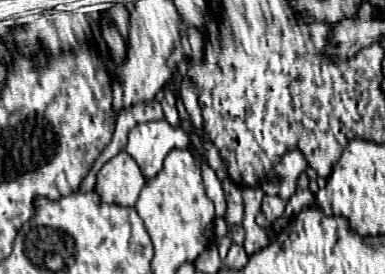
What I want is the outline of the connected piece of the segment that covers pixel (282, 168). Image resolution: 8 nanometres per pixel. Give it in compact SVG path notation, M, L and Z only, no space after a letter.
M288 151L278 165L270 171L268 179L260 184L266 195L278 195L288 201L296 191L296 181L302 171L306 171L308 163L300 151Z

